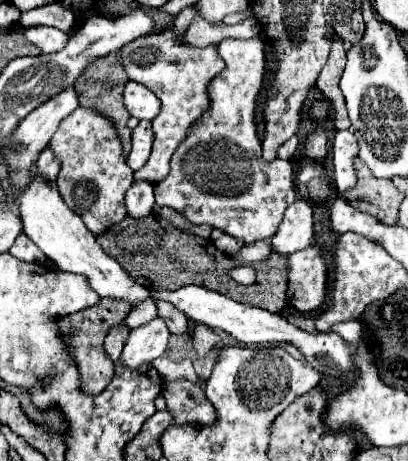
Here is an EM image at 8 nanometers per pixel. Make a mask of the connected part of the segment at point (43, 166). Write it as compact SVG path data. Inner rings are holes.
M46 147L40 153L40 157L38 157L36 165L34 165L34 173L40 175L40 177L44 177L44 179L48 179L54 185L56 177L58 177L58 169L60 169L60 163L56 163L56 157L52 155L52 149Z

